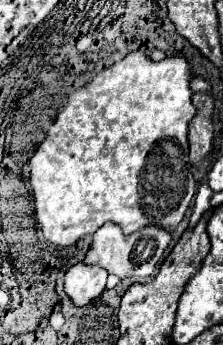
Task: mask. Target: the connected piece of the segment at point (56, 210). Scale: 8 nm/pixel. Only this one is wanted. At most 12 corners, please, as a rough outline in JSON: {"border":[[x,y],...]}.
{"border":[[132,51],[28,159],[36,221],[176,229],[196,195],[184,55]]}

